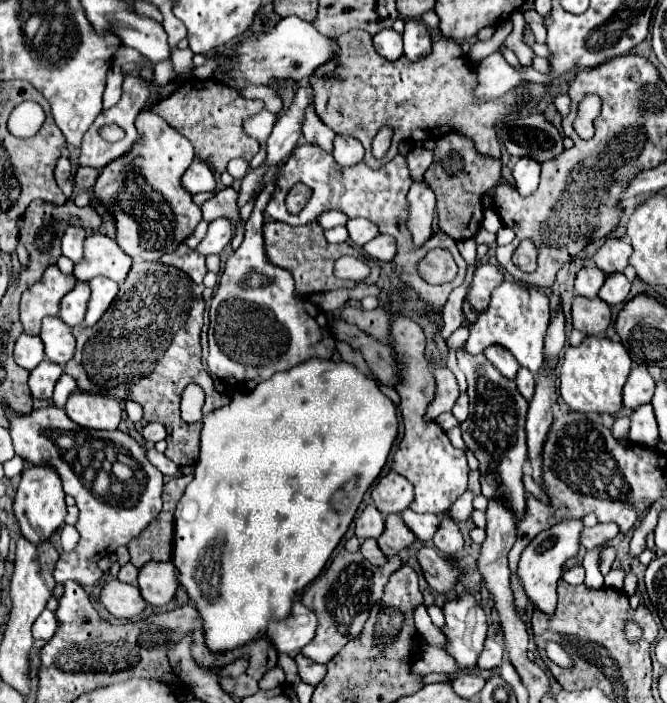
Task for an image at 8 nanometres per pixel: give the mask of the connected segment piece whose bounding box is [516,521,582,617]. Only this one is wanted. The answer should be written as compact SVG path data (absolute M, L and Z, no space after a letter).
M562 521L562 523L554 525L552 529L538 533L530 541L530 545L522 551L522 557L518 561L516 577L522 581L522 589L528 597L528 603L532 605L532 609L546 613L548 617L554 615L554 609L556 609L556 585L562 577L562 565L570 557L574 557L576 551L580 549L580 543L578 543L580 531L582 531L580 521Z

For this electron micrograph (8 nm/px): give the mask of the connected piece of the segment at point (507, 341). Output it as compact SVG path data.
M504 281L500 287L494 289L490 307L470 327L466 353L484 353L486 347L498 343L506 347L522 367L530 369L532 373L538 373L538 369L544 363L542 347L544 347L544 333L546 333L548 321L550 321L550 307L544 291L534 289L534 285Z

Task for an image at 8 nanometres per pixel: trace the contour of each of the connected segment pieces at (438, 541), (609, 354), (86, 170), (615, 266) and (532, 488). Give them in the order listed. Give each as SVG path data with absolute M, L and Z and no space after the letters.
M444 515L442 517L442 523L434 535L434 547L444 555L444 557L458 557L458 553L464 549L464 539L462 539L462 533L458 529L458 525L448 517Z
M586 337L578 347L566 347L560 367L560 395L566 405L582 413L610 413L622 409L622 387L630 375L632 359L620 343L610 339Z
M80 167L74 175L74 185L78 189L84 189L84 191L90 191L96 183L96 177L98 177L98 169L92 169L92 167Z
M608 239L594 255L594 261L598 265L598 269L602 269L606 275L616 273L616 271L624 271L624 267L628 265L628 257L632 253L632 245L626 243L624 239Z
M524 474L522 480L523 480L524 488L527 492L529 492L530 494L535 496L542 502L545 503L550 502L549 498L542 492L541 488L536 483L534 483L534 480L530 475Z

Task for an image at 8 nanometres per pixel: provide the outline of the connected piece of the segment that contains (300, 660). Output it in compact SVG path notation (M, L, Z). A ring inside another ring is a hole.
M300 653L294 657L294 661L296 661L296 665L298 665L298 675L300 675L300 679L302 679L304 683L316 687L316 685L324 679L324 675L326 675L326 667L324 667L324 665L318 665L318 663L310 661L308 657L304 657L304 655L300 655Z

